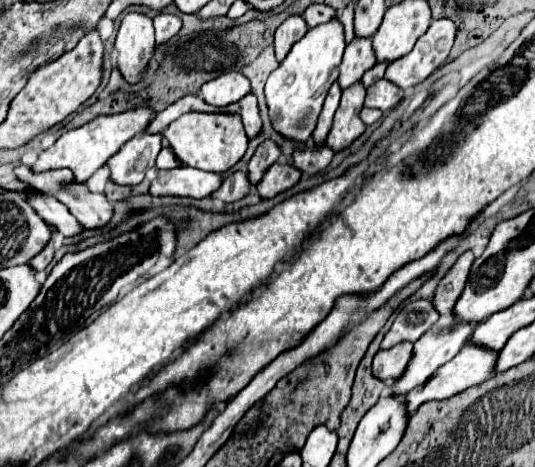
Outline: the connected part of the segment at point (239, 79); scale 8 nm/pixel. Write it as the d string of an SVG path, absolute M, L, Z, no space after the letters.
M227 71L227 73L221 73L219 77L207 81L201 87L199 95L211 105L225 107L229 103L239 101L249 89L251 89L251 83L241 71Z

